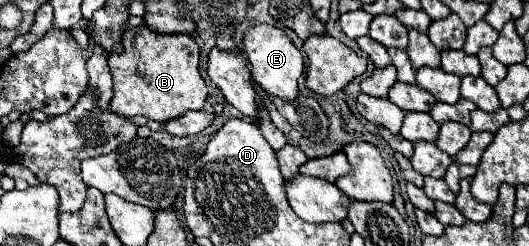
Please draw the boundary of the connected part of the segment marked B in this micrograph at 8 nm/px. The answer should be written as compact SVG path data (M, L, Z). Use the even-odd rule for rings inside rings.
M136 27L132 41L122 37L124 51L108 57L114 79L110 111L122 117L144 115L152 121L172 121L186 111L200 111L206 103L208 87L198 73L198 45L190 35L160 35L148 27Z

